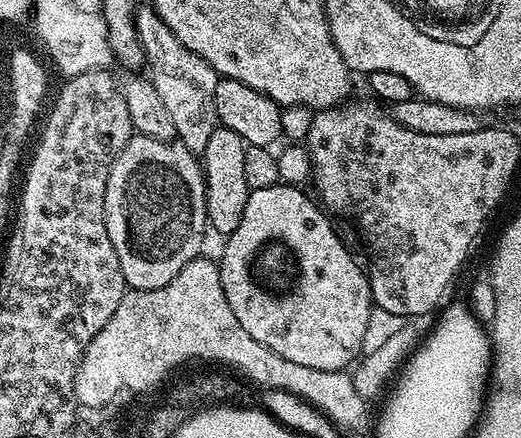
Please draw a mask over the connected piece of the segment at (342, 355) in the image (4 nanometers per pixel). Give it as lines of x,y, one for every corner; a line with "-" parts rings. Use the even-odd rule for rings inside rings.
284,182
250,191
243,218
224,241
225,249
219,255
223,294
227,294
235,318
239,318
243,330
255,342
263,342
275,354
283,354
287,362
340,372
362,355
363,334
375,307
373,295
366,269
362,265
360,268
356,258
345,249
344,242
329,225
330,217
301,191
300,187

